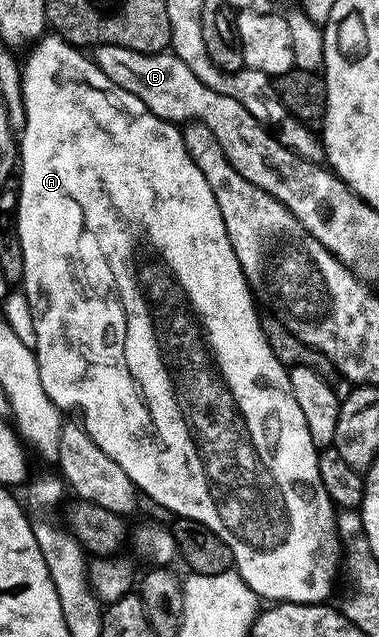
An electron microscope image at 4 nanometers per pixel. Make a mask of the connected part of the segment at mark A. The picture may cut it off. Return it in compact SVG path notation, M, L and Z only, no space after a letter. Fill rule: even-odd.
M47 34L42 37L30 49L31 57L27 60L27 65L24 63L21 68L21 93L23 92L23 140L18 141L17 144L17 160L21 165L21 172L23 168L23 177L17 181L17 187L19 190L19 206L17 209L17 217L19 216L19 229L17 229L17 235L19 241L21 242L21 250L23 251L23 278L21 281L22 291L27 293L27 301L31 307L31 313L33 314L33 326L35 327L35 342L33 346L51 346L51 348L33 348L35 358L39 361L39 373L42 376L42 385L45 386L46 393L49 394L49 398L53 401L56 406L64 406L63 404L79 404L79 408L83 411L83 417L81 417L81 423L84 428L87 429L88 434L97 442L97 446L101 446L101 450L105 450L105 454L109 454L109 458L113 462L117 462L117 466L121 466L121 470L125 470L127 477L131 479L134 478L135 474L143 474L143 468L149 470L149 466L155 466L161 464L159 460L159 454L165 452L165 442L163 442L163 432L159 430L159 422L155 420L155 412L153 412L153 406L151 402L155 402L155 398L149 396L149 392L145 390L145 384L143 384L143 378L141 374L137 372L137 358L131 358L131 354L151 354L151 366L159 370L159 378L165 380L165 386L169 388L169 396L171 396L171 402L173 406L177 408L177 414L179 414L179 422L181 422L181 436L185 436L185 440L189 442L189 450L193 452L193 464L195 464L195 474L193 474L193 482L195 488L201 488L201 490L195 490L195 492L205 492L205 498L209 498L211 502L211 508L213 508L213 518L215 522L209 525L209 530L213 530L213 534L217 534L225 542L225 546L229 546L229 550L233 550L233 558L235 559L233 568L234 571L239 573L239 577L244 580L248 586L255 592L256 596L262 598L267 602L286 602L288 605L294 606L296 604L322 604L324 602L330 601L331 591L335 588L335 579L340 579L341 576L341 535L339 533L339 521L337 519L337 509L335 503L329 498L329 494L325 490L325 486L321 482L321 470L319 469L319 454L320 449L316 448L313 438L309 438L309 426L305 426L305 414L301 414L301 406L297 406L297 398L293 398L291 393L291 378L288 369L284 368L281 362L277 362L277 358L273 358L273 350L269 350L269 342L265 338L263 333L263 328L261 325L261 316L258 316L255 308L257 309L257 300L253 295L250 286L247 284L247 279L245 274L241 270L241 266L237 262L237 254L233 250L233 246L229 242L229 234L225 230L225 222L221 218L221 210L217 206L217 198L213 198L213 190L209 190L209 182L205 182L205 174L201 174L201 170L193 162L193 158L187 153L187 148L183 145L183 133L172 121L163 120L160 116L153 115L152 112L147 111L145 102L141 102L141 98L137 98L133 94L129 94L129 90L125 90L121 86L117 86L113 81L108 80L106 74L103 73L103 69L95 63L94 59L90 55L82 56L80 49L76 45L67 43L66 40L61 36L56 36L54 34ZM79 300L85 300L87 308L87 314L93 316L91 320L87 320L81 328L81 332L69 332L65 330L65 348L63 348L63 354L59 354L59 346L61 344L55 344L55 340L59 340L59 334L57 330L61 328L61 322L67 320L69 316L69 308L71 306L77 306L81 308L77 302Z

